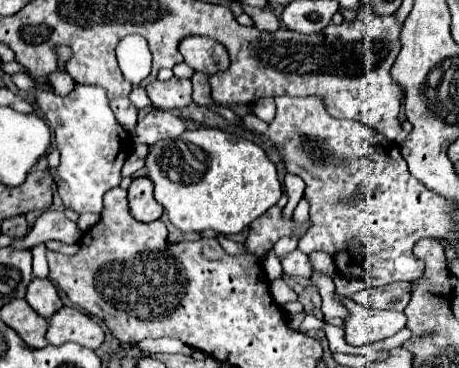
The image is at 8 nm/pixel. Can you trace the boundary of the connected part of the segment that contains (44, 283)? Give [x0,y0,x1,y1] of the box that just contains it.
[25,279,63,319]

